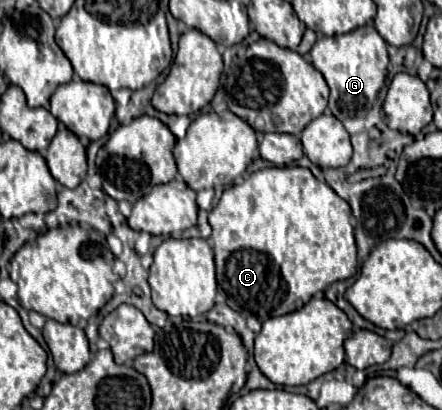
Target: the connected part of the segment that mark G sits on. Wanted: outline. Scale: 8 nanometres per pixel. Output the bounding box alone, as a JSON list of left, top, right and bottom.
[311,25,387,119]

